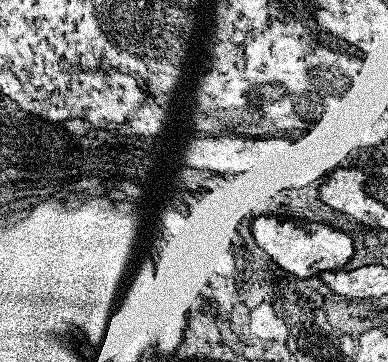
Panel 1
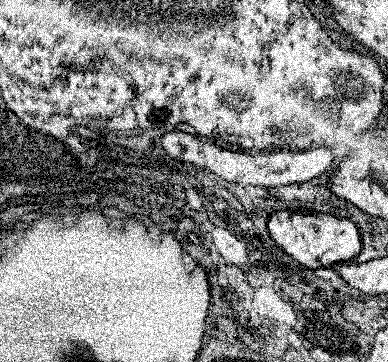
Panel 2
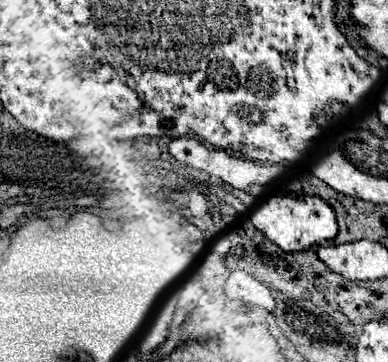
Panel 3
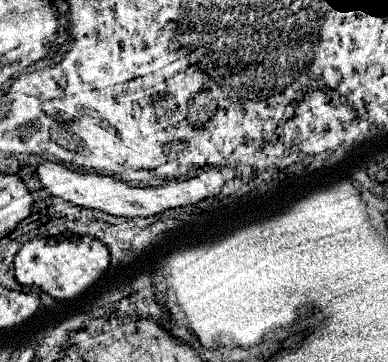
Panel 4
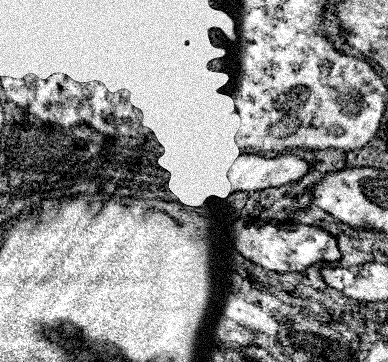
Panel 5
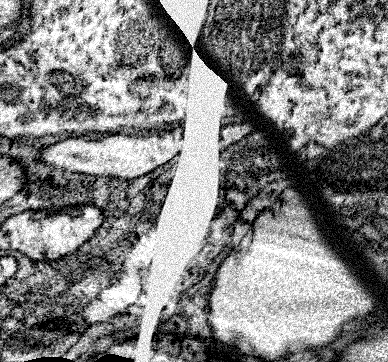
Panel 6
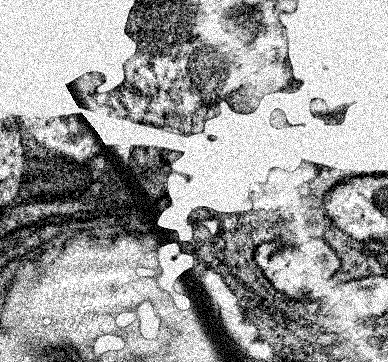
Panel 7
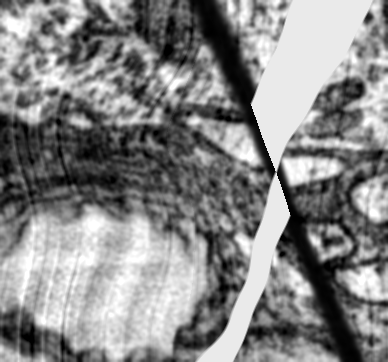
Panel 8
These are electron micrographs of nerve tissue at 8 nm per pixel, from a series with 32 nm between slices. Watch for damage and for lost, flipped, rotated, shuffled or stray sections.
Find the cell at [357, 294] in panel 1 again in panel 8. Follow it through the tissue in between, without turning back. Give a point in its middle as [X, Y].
[382, 282]

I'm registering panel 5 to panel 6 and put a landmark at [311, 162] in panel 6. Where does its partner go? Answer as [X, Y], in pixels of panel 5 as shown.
[83, 142]

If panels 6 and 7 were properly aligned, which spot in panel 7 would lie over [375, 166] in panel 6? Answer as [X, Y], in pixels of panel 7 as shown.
[35, 181]

